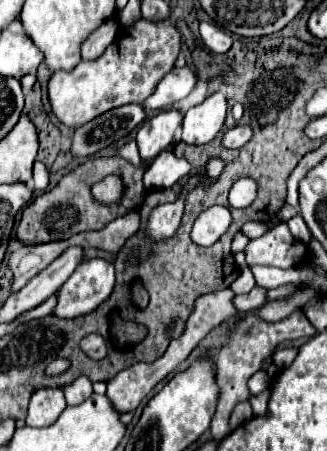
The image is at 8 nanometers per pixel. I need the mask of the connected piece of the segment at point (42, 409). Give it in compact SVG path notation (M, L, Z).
M60 388L54 390L40 390L32 396L30 408L28 408L28 426L50 426L58 420L58 416L64 412L66 400L64 392Z

